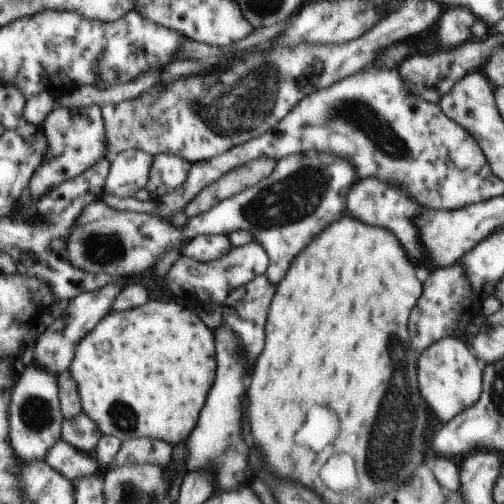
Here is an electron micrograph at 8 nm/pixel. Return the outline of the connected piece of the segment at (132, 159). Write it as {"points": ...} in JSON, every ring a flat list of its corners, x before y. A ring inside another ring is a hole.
{"points":[[139,149,120,152,112,160,103,189,106,195,134,197,149,183,153,156]]}

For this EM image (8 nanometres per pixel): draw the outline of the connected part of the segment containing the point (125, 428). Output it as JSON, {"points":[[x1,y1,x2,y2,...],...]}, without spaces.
{"points":[[149,300,144,306,126,310,126,312,112,310,105,318,102,318,101,322,98,322,98,325,89,334,86,334,85,338,82,338,75,350,76,357,67,372,77,385,83,414,86,414,96,424,103,435,118,438,121,442,150,436,150,438,162,438,170,444,178,444,180,440,188,438,188,434,192,432,192,428,198,420,198,412,200,412,202,404,206,402,206,394,214,382,214,370,216,370,212,330,206,328,206,324,194,312,190,312,188,308,184,308,176,302,164,302,164,300]]}

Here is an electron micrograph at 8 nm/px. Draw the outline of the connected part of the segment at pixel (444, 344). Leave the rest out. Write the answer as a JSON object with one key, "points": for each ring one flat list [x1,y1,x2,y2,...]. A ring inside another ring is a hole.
{"points":[[445,337,420,354,417,366,419,394,438,422,448,423,460,412,476,405,483,386,483,368,469,342,464,338]]}

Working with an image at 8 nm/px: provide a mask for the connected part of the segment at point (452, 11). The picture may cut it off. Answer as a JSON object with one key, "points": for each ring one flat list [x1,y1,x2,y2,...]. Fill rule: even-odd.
{"points":[[448,8,436,24,438,44,444,48,464,44,470,38,472,24,474,24,474,16,466,8]]}

